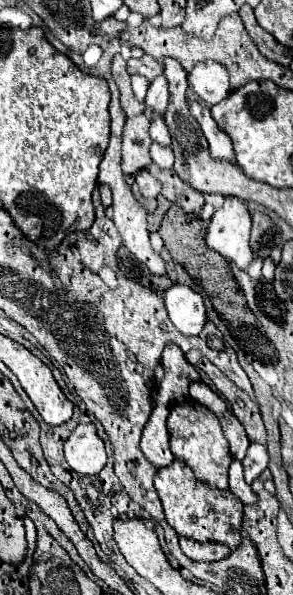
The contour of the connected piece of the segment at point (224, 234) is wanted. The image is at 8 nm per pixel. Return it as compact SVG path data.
M224 197L220 209L214 211L208 231L206 245L218 251L226 261L234 263L238 269L246 269L254 259L248 245L252 217L246 203L238 197Z

